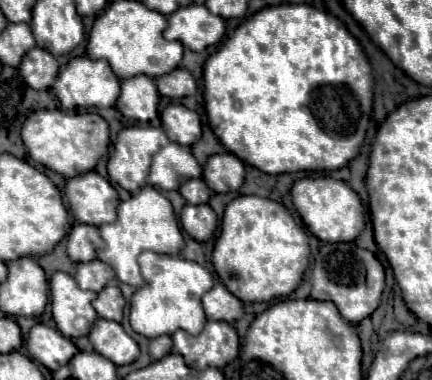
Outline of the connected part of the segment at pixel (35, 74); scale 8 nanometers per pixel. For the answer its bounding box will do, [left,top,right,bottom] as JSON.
[20,48,58,90]

